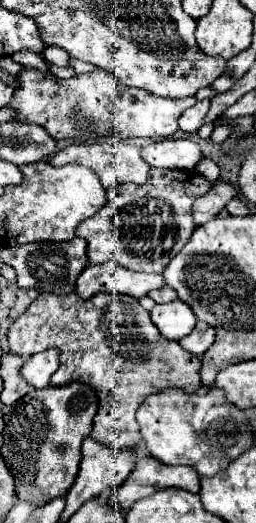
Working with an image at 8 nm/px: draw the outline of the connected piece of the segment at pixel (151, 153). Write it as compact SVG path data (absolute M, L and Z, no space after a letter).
M168 139L142 147L142 157L152 167L194 169L202 159L202 151L192 139Z

